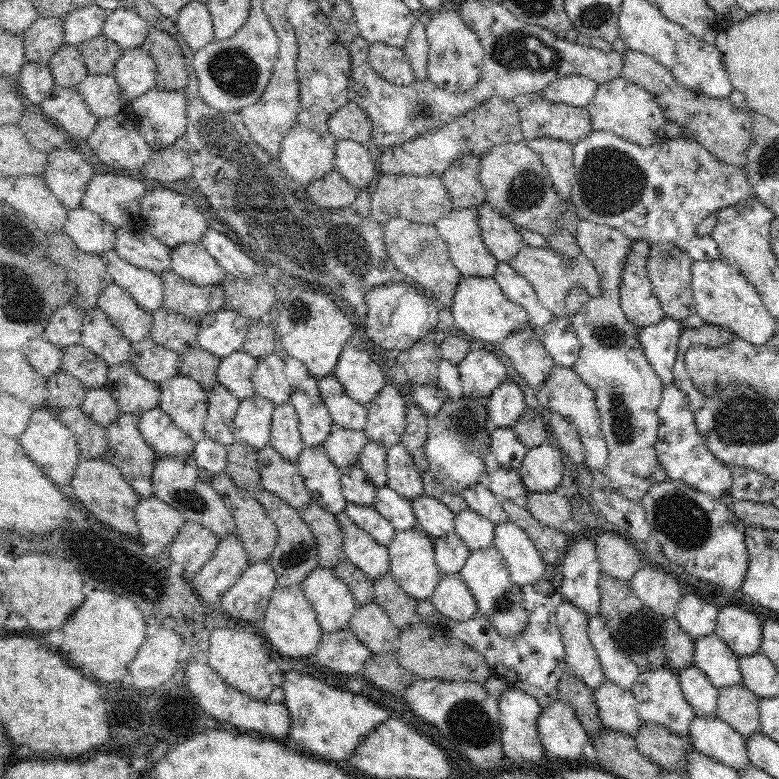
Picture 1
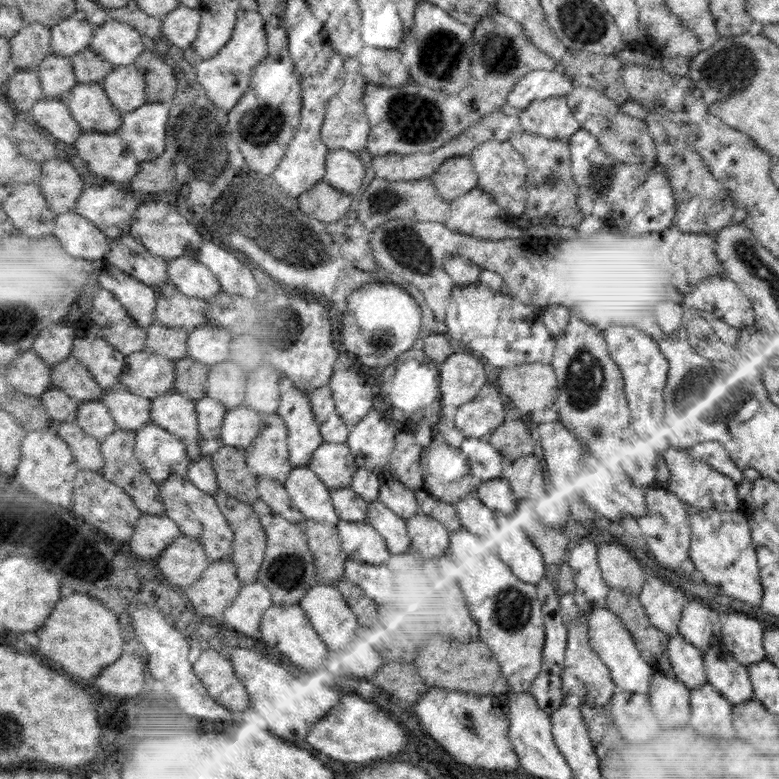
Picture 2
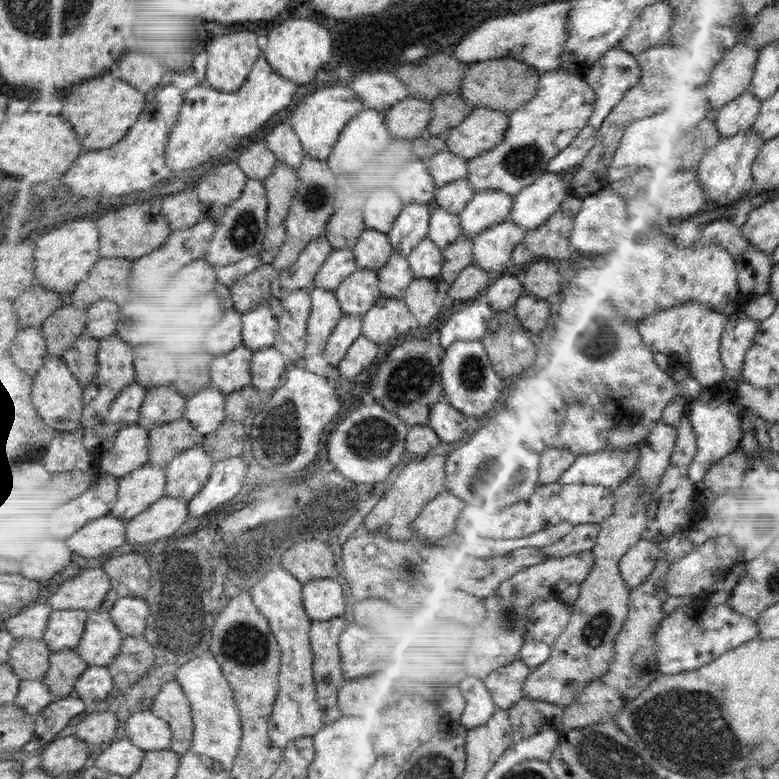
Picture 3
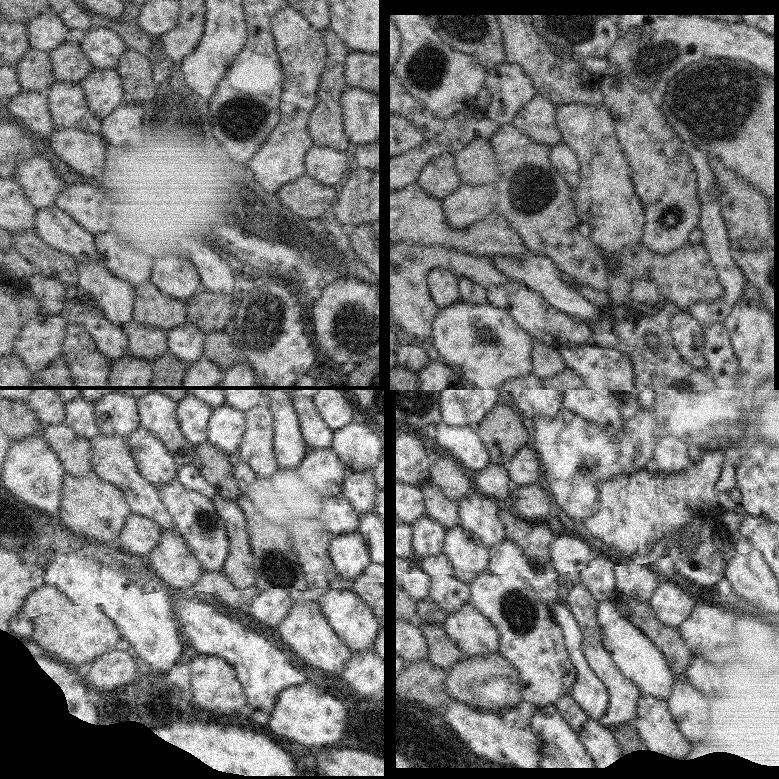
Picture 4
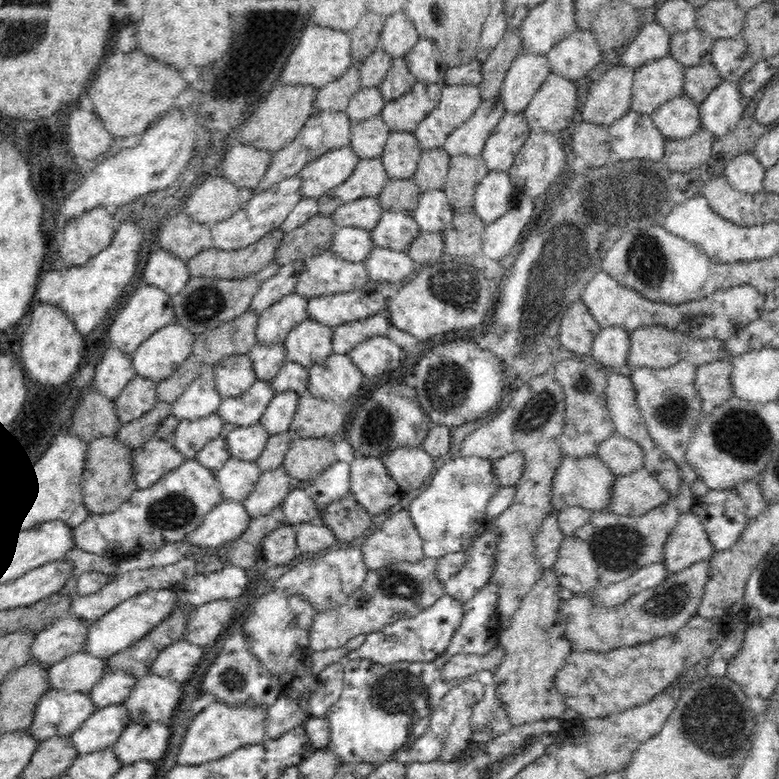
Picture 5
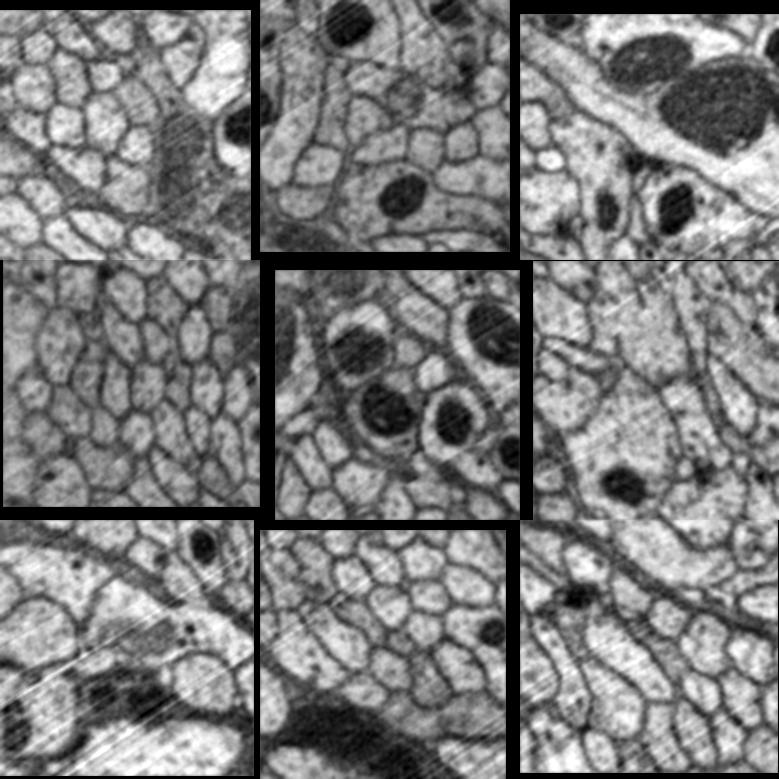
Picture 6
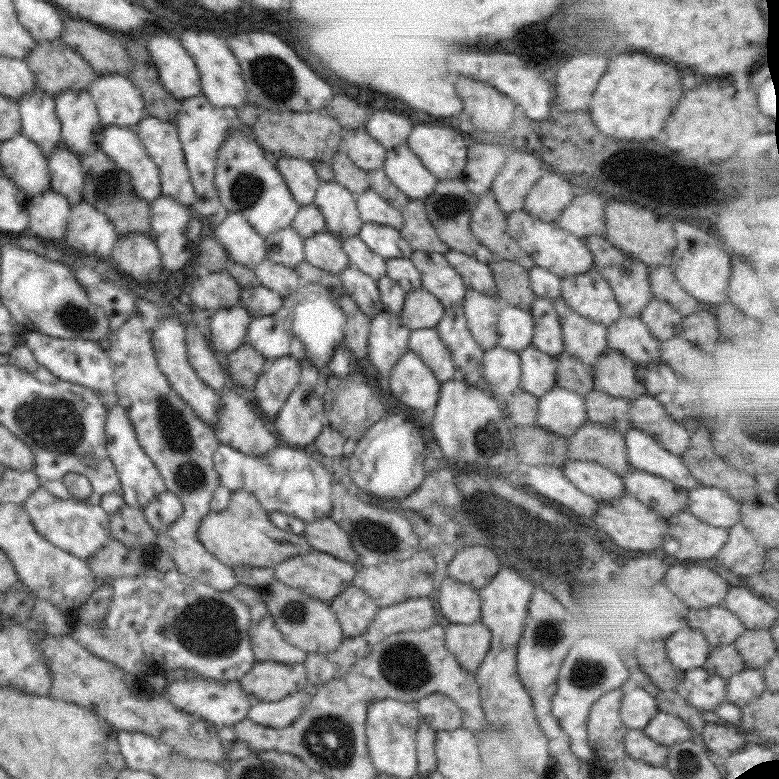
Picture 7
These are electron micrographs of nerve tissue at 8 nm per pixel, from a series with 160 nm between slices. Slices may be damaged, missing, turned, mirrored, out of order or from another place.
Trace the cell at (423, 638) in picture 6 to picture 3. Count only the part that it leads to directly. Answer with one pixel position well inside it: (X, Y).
(446, 167)

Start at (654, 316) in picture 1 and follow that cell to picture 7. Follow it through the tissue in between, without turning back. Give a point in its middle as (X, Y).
(165, 507)

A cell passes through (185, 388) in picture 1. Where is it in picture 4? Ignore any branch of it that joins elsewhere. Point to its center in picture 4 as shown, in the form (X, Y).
(159, 412)

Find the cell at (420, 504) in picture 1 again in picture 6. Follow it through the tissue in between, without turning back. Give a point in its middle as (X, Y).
(424, 562)

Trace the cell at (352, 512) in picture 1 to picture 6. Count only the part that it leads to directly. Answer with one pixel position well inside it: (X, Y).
(351, 574)

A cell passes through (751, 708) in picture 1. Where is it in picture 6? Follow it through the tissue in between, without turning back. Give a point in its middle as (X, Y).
(767, 750)

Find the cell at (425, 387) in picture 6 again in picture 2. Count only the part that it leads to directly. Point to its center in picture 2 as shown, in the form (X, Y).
(463, 376)

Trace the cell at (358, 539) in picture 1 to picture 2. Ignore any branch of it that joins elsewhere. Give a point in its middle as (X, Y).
(378, 582)

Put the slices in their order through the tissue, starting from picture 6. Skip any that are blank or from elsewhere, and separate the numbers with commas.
6, 3, 4, 5, 2, 7, 1

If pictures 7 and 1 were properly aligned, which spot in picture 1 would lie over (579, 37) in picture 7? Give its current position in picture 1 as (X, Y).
(135, 709)

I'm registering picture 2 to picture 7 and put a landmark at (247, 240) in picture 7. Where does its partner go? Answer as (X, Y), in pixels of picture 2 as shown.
(516, 548)

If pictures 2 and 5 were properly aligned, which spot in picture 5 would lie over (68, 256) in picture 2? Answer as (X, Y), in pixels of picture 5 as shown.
(505, 70)

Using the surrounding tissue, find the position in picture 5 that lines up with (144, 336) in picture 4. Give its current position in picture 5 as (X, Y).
(433, 167)

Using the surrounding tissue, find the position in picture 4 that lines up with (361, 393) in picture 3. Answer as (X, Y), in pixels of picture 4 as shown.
(332, 375)

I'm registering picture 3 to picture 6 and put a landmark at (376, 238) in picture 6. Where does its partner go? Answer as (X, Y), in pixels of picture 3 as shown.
(388, 528)

